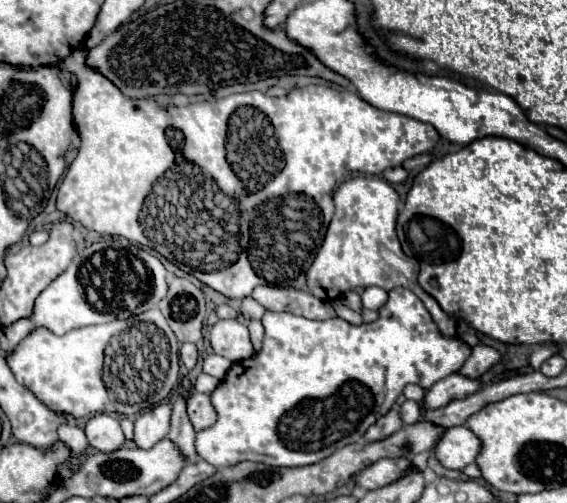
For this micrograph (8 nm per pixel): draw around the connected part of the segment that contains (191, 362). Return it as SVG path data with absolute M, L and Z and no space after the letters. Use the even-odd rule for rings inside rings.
M182 343L180 347L180 359L188 369L194 369L196 359L198 359L198 349L194 343Z

